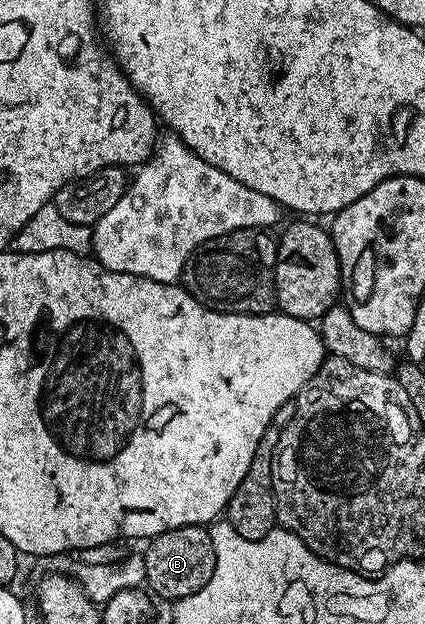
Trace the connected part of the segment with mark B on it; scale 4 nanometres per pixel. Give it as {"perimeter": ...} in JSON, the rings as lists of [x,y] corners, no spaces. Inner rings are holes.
{"perimeter":[[[186,526],[161,532],[150,539],[145,548],[145,568],[147,569],[146,585],[152,595],[160,594],[163,598],[178,600],[191,596],[204,588],[213,576],[217,556],[214,554],[211,532],[207,526]]]}

